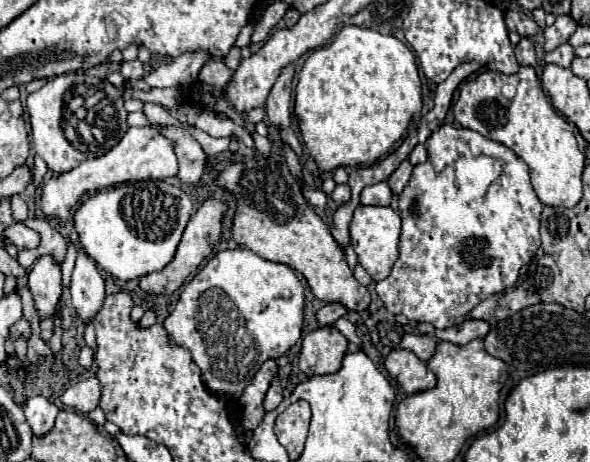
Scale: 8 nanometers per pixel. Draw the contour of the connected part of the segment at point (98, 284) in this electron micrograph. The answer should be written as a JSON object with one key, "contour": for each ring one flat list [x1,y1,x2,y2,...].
{"contour":[[81,246,71,276,71,298,83,322,87,322,87,318,95,316,101,310,105,298,105,282,101,278,101,272]]}

